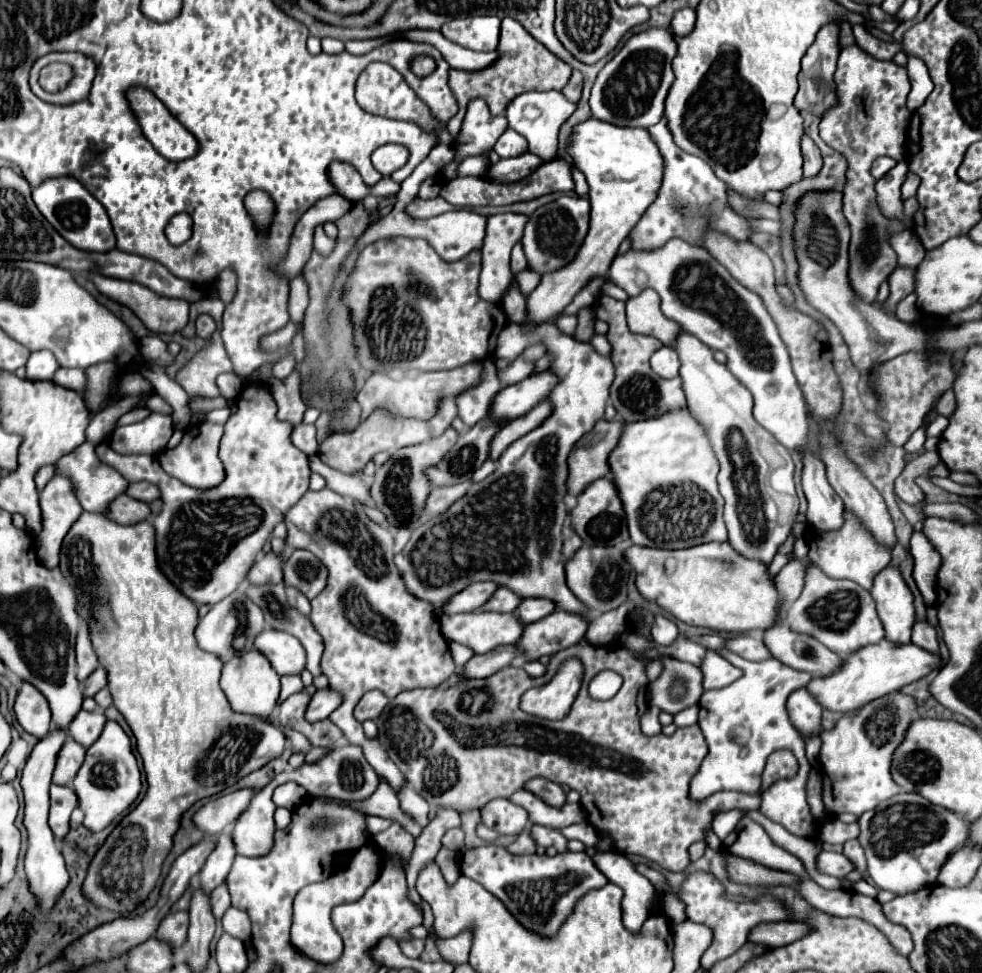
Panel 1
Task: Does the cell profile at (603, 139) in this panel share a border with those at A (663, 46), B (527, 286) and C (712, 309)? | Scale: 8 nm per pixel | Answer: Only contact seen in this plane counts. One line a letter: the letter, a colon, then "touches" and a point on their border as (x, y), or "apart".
A: touches (618, 125)
B: touches (534, 287)
C: touches (610, 264)

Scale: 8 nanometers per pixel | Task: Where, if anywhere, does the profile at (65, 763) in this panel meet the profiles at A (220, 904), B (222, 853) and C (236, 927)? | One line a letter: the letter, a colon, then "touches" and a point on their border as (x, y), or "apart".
A: apart
B: apart
C: apart

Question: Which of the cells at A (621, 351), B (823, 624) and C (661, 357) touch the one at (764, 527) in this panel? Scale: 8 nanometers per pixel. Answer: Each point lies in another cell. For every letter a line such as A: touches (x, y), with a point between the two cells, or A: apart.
A: touches (683, 390)
B: apart
C: touches (678, 358)

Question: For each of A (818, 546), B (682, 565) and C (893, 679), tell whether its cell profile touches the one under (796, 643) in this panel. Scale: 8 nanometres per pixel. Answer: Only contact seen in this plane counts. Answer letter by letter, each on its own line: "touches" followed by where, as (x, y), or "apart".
A: apart
B: touches (772, 626)
C: touches (832, 673)

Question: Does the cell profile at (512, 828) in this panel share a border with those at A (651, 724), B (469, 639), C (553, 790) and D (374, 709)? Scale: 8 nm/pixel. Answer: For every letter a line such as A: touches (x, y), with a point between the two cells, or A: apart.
A: apart
B: apart
C: apart
D: apart

